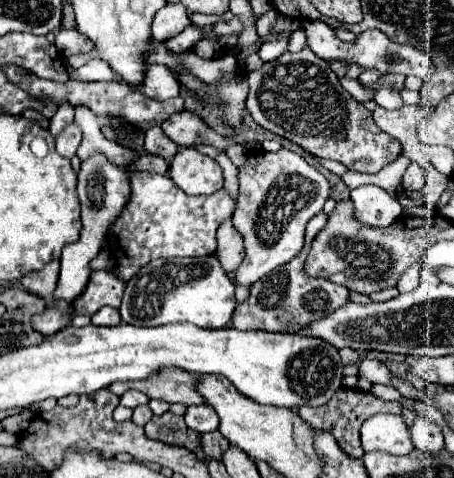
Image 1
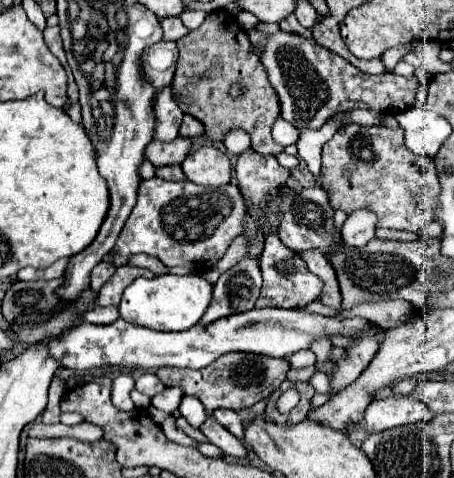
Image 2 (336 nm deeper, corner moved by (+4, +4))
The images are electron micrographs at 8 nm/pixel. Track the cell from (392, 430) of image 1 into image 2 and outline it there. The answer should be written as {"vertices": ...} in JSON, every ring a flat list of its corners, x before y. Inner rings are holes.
{"vertices":[[388,396,382,400,374,400,364,414,364,430,368,434,392,430,406,424,416,424,422,420,430,420,434,414,424,406,424,402,416,402,412,396]]}

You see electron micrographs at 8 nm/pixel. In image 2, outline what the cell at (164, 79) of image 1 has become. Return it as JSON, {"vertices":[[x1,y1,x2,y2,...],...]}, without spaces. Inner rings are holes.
{"vertices":[[164,86,156,94,154,110,156,110,156,132,154,132,154,138,156,140,164,140,164,142,174,140,178,136,178,128,180,128,184,112,180,110,170,86]]}

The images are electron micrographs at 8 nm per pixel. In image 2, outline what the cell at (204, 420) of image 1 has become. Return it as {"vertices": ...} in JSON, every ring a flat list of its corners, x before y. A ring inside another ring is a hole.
{"vertices":[[218,408,218,410,214,410,214,412,210,412,212,414,212,418,216,420,216,422,220,422,222,426,226,426,238,440,242,440,244,436,244,424,242,424,242,420,240,420,240,416,234,412,234,410,224,410,224,408]]}

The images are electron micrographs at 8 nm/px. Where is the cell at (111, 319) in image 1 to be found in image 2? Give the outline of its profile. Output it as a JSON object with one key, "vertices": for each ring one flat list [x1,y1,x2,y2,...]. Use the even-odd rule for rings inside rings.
{"vertices":[[92,306,84,314,84,320,90,322,90,324,112,324,112,322,118,320,118,308,114,308,114,306,108,306,108,308]]}

